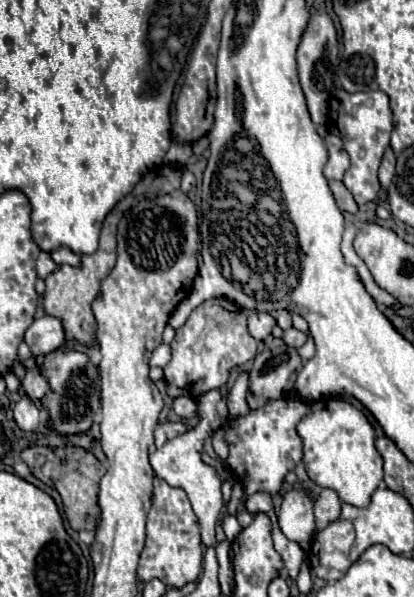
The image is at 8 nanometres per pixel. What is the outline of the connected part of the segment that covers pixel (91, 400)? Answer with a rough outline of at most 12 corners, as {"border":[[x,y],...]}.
{"border":[[82,351],[44,355],[40,399],[58,435],[90,431],[98,367]]}

